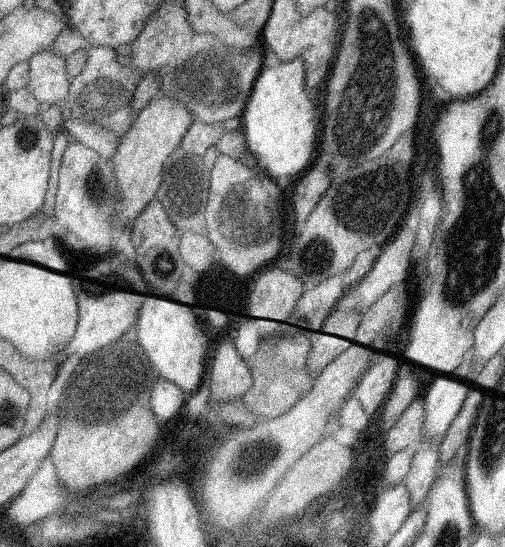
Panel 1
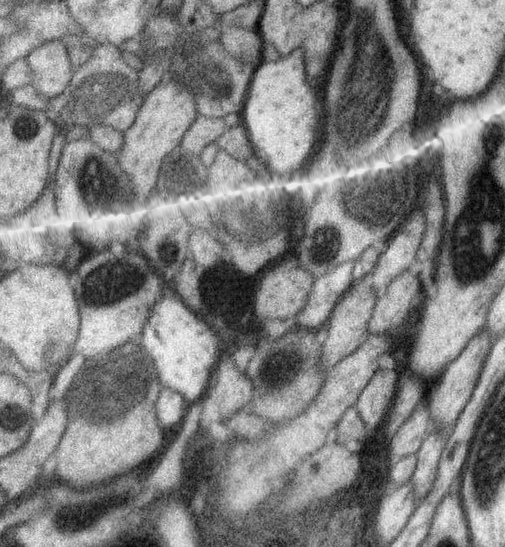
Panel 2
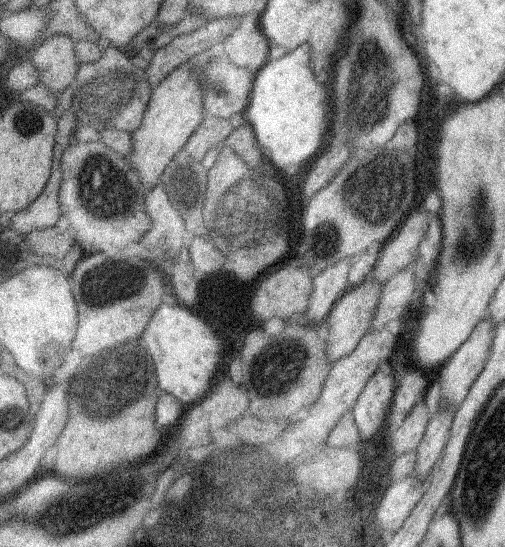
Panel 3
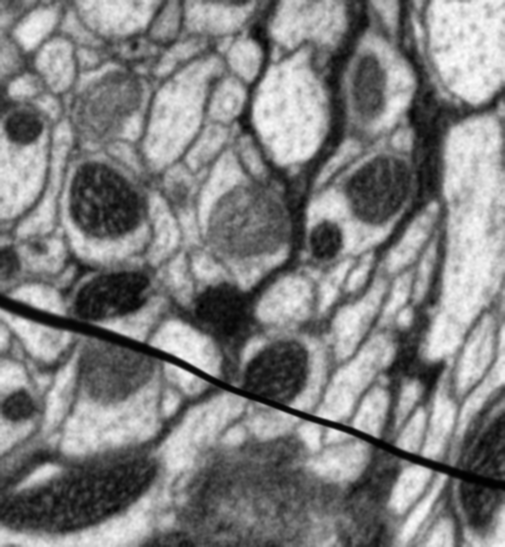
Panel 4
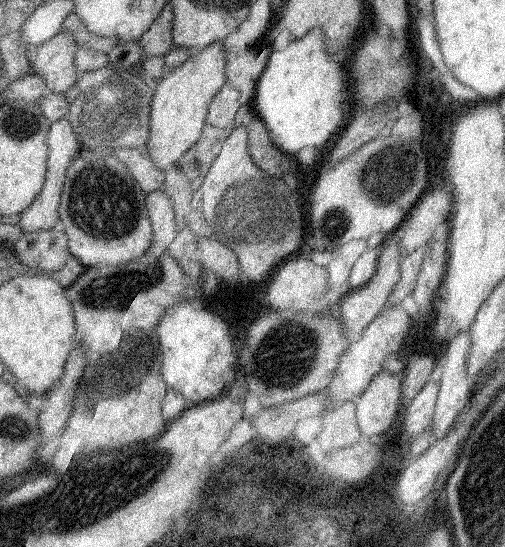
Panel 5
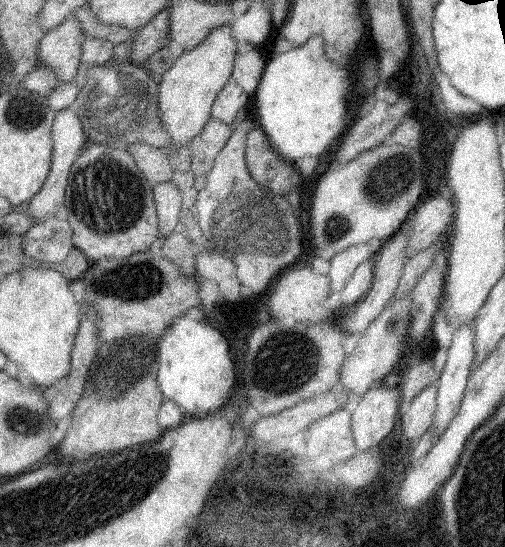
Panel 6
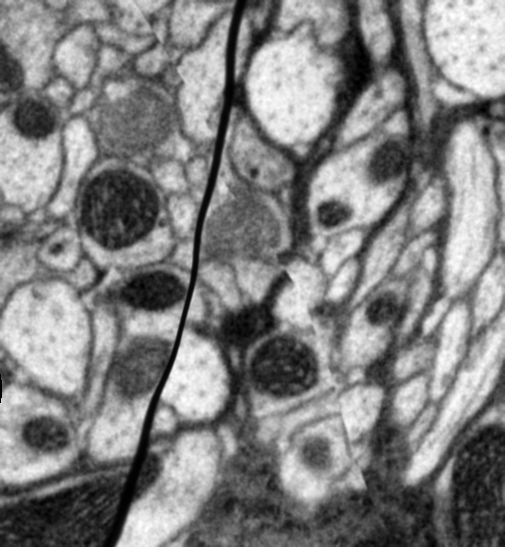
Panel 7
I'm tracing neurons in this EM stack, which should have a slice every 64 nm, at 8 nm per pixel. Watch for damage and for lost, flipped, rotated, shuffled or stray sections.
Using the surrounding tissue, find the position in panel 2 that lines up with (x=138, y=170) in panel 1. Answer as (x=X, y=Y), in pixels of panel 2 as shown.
(x=136, y=164)

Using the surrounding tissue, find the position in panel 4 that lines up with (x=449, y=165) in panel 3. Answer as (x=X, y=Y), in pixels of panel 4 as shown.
(x=448, y=168)

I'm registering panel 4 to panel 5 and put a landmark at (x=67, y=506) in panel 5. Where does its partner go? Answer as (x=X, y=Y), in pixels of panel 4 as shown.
(x=66, y=507)

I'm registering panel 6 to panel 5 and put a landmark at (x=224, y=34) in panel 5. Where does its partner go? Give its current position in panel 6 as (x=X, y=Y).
(x=228, y=25)

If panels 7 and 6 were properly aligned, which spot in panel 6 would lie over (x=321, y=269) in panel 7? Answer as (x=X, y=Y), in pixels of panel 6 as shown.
(x=333, y=279)

